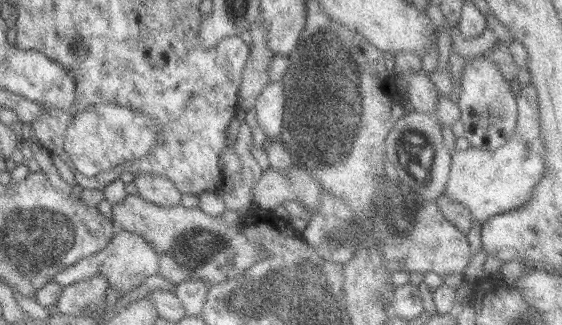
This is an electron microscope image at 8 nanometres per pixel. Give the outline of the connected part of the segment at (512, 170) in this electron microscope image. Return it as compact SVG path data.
M529 84L515 85L515 107L517 121L514 131L502 146L492 151L468 147L466 150L450 152L449 176L443 195L448 201L464 206L470 213L472 221L476 221L480 225L491 217L522 208L522 204L528 204L527 198L530 196L532 188L538 184L540 176L544 176L544 143L540 139L539 112L535 90Z

